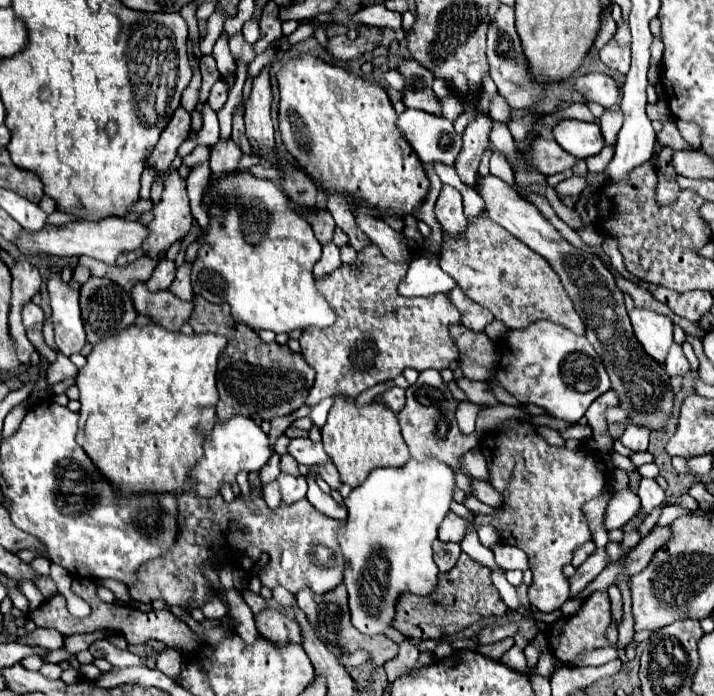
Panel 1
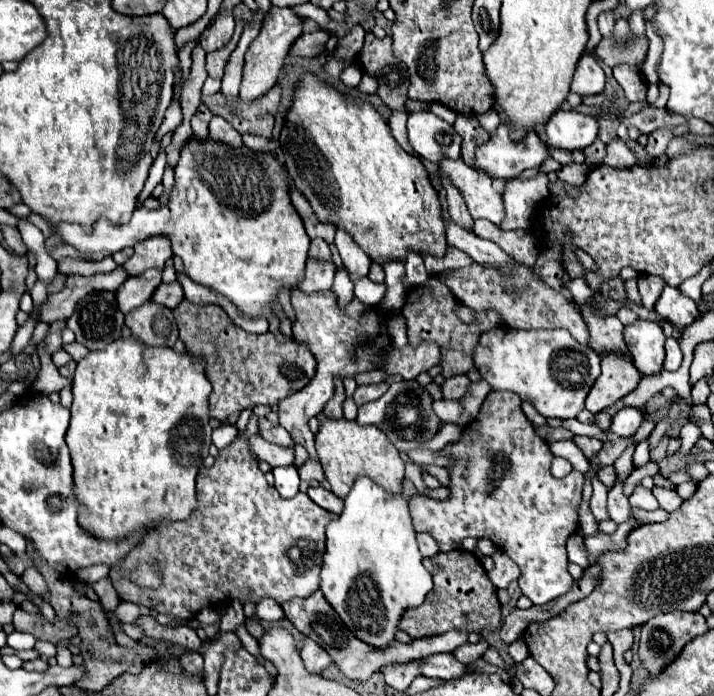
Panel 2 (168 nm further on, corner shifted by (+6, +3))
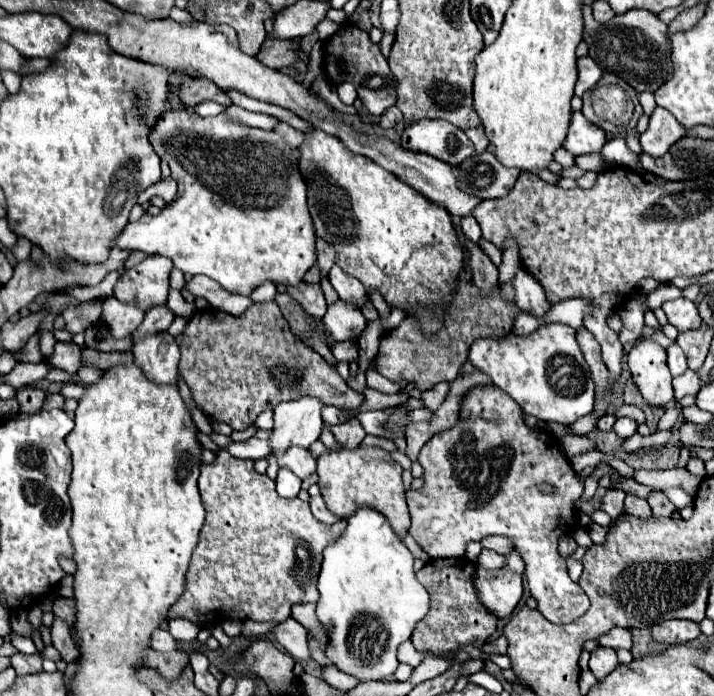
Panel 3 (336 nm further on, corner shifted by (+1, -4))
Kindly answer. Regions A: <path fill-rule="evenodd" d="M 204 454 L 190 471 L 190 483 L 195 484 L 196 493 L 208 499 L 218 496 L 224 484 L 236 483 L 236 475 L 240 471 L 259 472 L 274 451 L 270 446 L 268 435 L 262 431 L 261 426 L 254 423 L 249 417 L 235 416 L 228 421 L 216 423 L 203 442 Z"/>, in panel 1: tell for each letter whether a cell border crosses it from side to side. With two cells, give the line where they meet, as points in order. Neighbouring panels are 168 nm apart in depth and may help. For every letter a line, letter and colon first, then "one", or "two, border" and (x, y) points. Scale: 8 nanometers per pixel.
A: one

